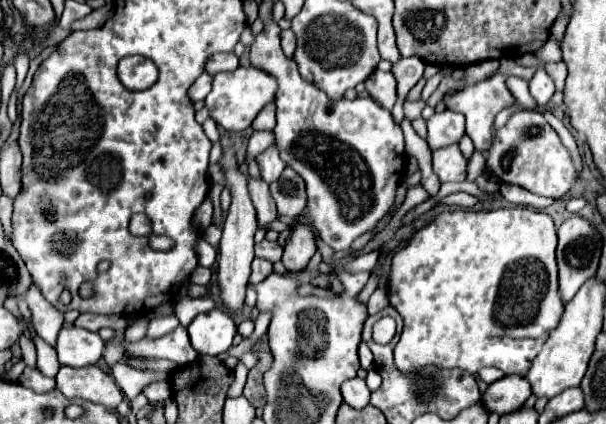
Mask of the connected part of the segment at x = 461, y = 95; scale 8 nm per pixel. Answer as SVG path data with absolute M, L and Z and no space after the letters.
M495 74L485 82L479 82L475 86L465 88L465 90L447 94L445 96L445 104L447 104L449 110L465 114L465 118L467 118L467 136L473 140L475 150L485 154L485 150L491 146L491 140L493 140L493 120L495 120L495 116L503 108L513 106L515 104L515 96L511 94L509 86L505 84L505 74Z

